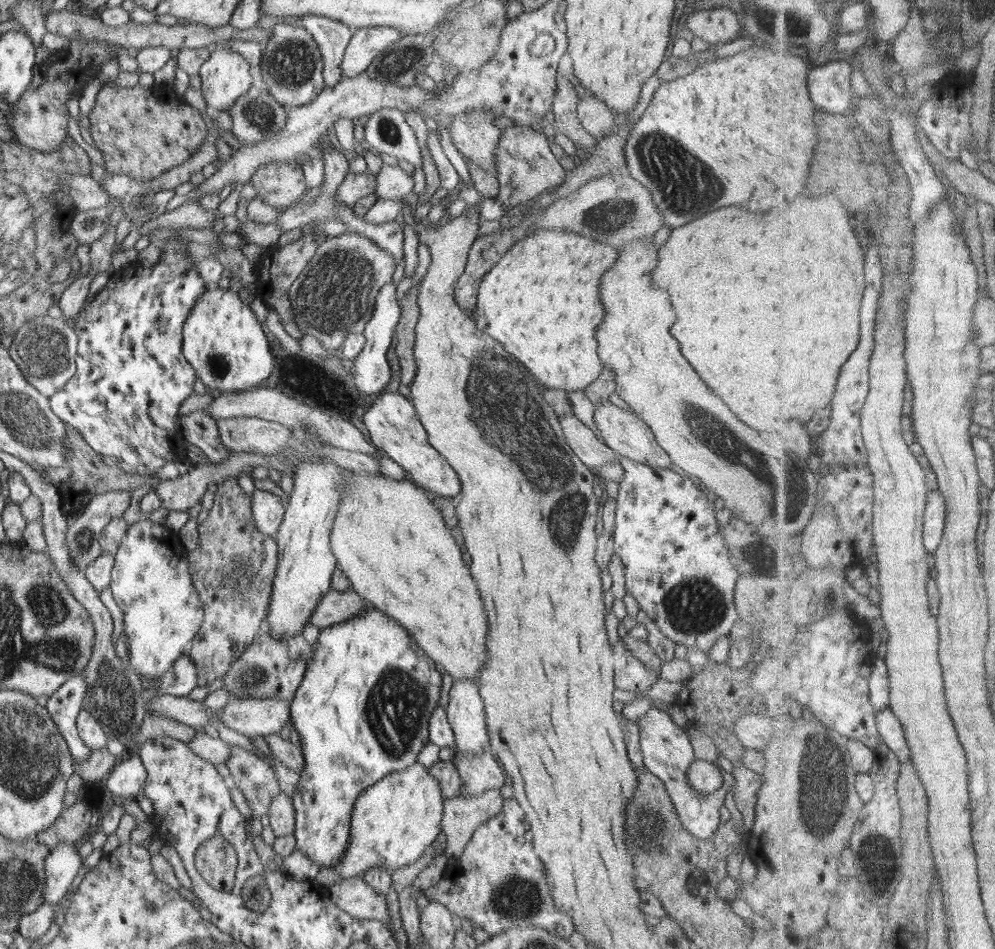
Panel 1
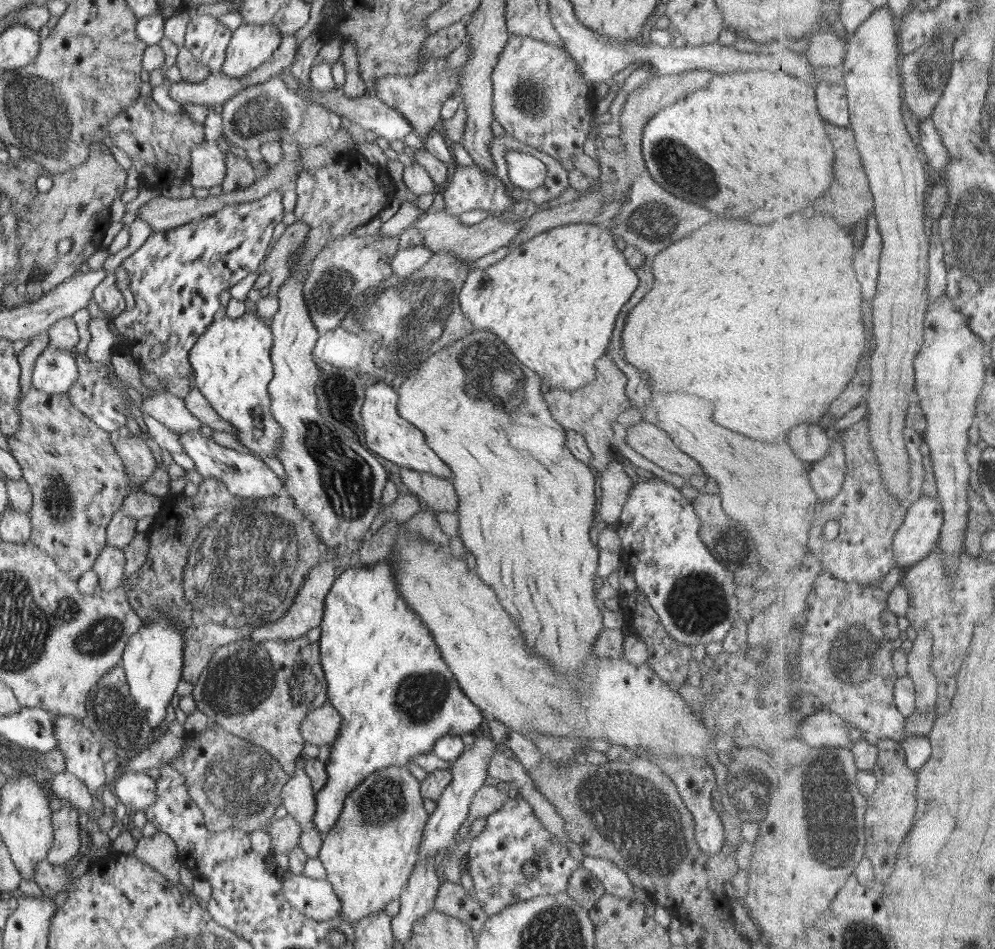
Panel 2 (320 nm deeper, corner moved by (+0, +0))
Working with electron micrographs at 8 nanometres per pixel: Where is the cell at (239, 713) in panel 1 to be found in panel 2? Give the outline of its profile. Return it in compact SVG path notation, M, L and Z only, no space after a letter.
M327 702L320 708L311 710L309 714L306 715L305 721L301 724L302 738L310 744L316 744L318 747L324 746L324 744L330 747L336 738L338 738L342 721L343 718L340 716L340 713Z

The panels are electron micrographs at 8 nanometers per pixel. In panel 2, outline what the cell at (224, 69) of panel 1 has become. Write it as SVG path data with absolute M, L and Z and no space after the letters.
M242 24L232 34L220 73L242 80L272 57L283 37L276 26Z

